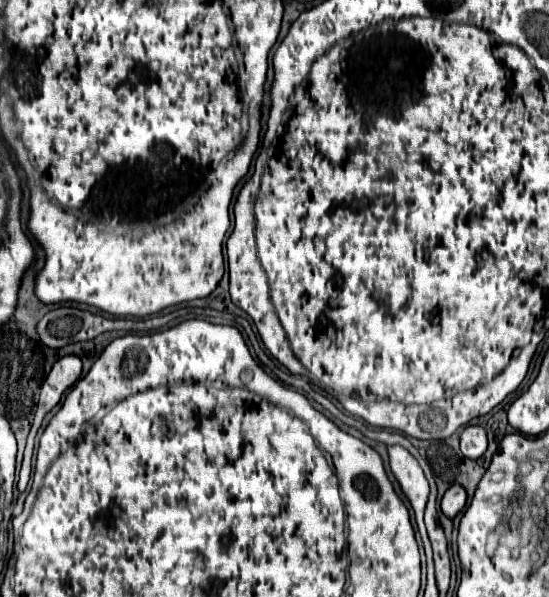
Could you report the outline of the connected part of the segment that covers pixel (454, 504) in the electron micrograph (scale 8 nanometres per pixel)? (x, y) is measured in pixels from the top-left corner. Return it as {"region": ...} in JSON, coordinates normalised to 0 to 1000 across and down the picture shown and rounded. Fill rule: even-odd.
{"region":[[[823,812],[805,832],[805,859],[812,866],[831,866],[849,846],[849,822],[842,812]]]}

